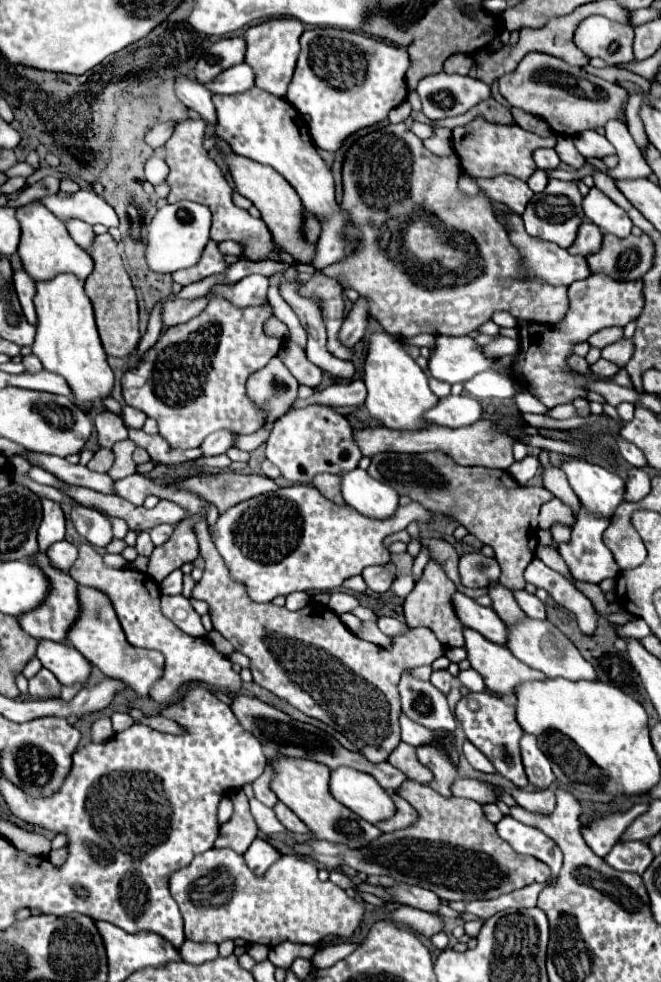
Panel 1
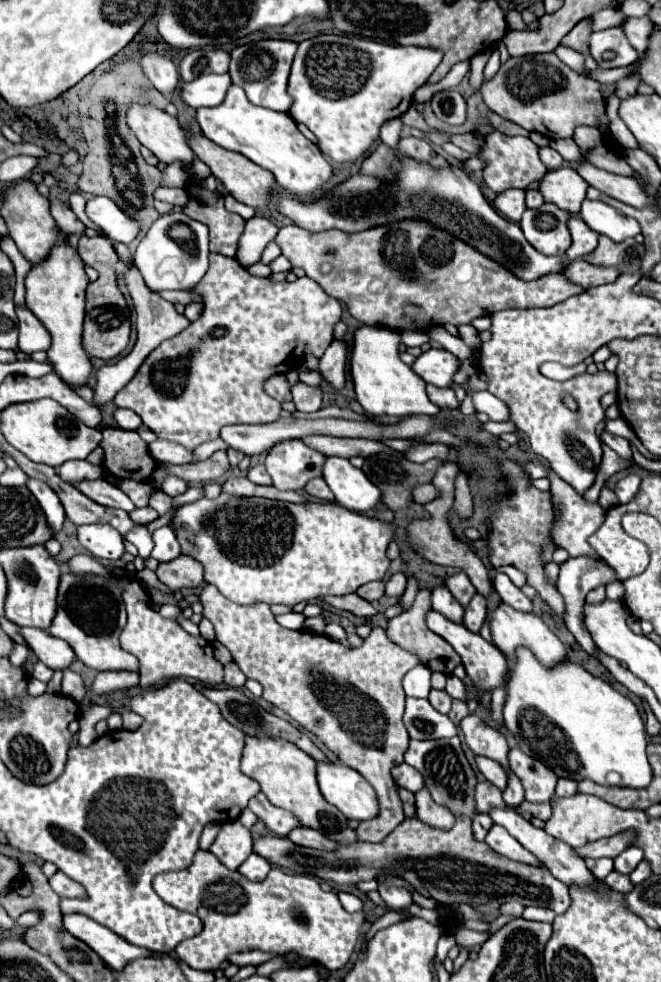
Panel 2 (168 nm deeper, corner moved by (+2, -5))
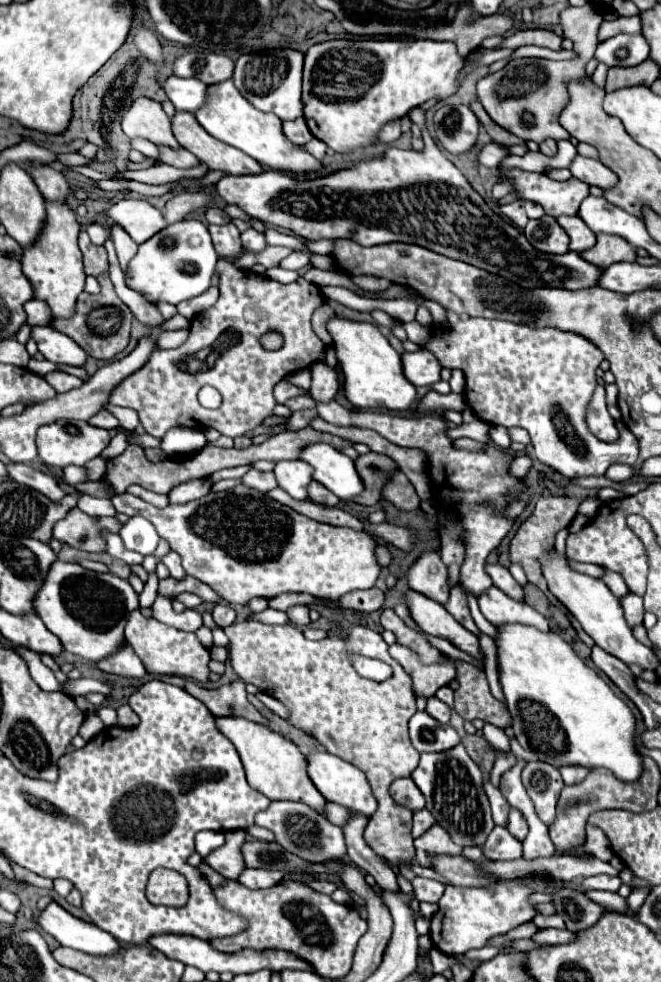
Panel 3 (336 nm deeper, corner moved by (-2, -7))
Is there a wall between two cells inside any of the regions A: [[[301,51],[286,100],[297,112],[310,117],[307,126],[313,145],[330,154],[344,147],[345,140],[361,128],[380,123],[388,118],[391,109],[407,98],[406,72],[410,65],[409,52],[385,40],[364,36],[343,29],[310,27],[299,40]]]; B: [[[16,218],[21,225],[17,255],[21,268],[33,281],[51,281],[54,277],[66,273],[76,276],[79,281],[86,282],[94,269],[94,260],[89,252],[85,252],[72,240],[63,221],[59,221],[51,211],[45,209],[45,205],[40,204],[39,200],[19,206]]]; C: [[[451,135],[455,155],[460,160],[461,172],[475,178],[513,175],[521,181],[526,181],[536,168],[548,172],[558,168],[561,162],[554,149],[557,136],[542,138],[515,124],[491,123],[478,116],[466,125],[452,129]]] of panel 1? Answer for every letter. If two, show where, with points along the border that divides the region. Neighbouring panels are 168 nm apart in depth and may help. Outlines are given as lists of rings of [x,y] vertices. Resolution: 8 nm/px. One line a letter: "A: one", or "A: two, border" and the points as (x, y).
A: one
B: one
C: two, border (553, 148), (539, 147), (531, 154), (536, 167)

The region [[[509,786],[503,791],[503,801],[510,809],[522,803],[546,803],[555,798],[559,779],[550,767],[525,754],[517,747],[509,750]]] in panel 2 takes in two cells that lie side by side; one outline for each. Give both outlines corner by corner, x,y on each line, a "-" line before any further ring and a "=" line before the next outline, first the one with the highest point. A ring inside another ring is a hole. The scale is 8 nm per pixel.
517,747
509,750
507,763
509,763
509,770
522,783
527,803
546,803
555,798
559,777
550,770
550,767
=
509,770
509,786
507,790
503,791
503,801
510,809
519,808
522,803
525,803
525,790
519,778
515,777
511,770

